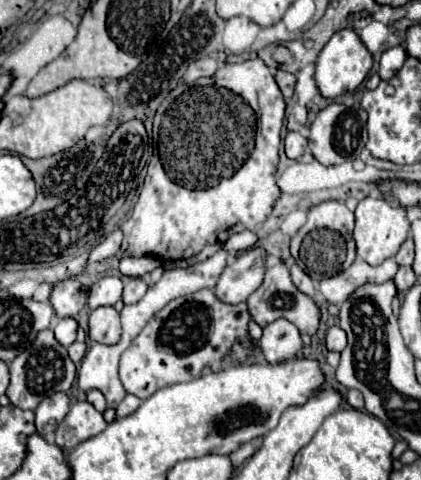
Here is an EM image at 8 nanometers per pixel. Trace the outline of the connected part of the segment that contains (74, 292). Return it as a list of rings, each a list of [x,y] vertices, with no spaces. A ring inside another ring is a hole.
[[[68,278],[52,288],[50,304],[60,318],[76,316],[88,302],[88,290],[78,278]]]

